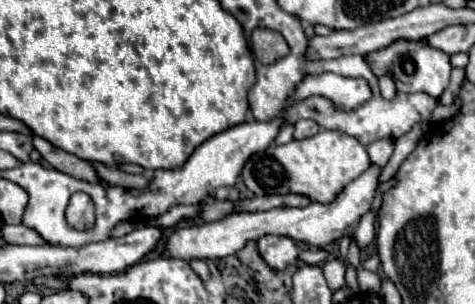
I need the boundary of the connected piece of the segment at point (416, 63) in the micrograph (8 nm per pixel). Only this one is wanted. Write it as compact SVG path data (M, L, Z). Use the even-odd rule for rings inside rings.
M395 41L393 45L373 51L367 57L367 63L371 67L371 71L381 77L385 73L391 73L397 85L397 91L403 93L427 93L435 99L441 97L441 93L445 91L445 87L449 85L449 75L451 75L451 63L449 63L449 55L445 55L439 49L421 45L419 41Z

